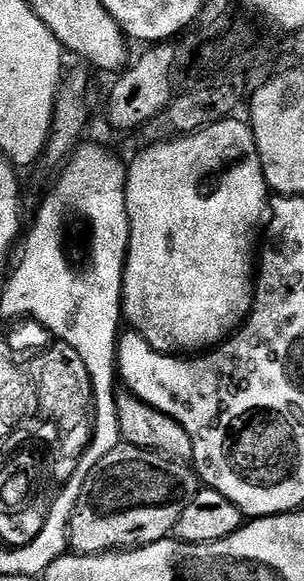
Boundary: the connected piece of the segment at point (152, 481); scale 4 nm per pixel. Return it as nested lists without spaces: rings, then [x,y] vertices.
[[[121,442],[90,469],[86,485],[82,485],[68,522],[71,550],[100,555],[103,551],[145,547],[169,538],[175,532],[178,517],[182,517],[201,487],[195,470],[187,462]]]

